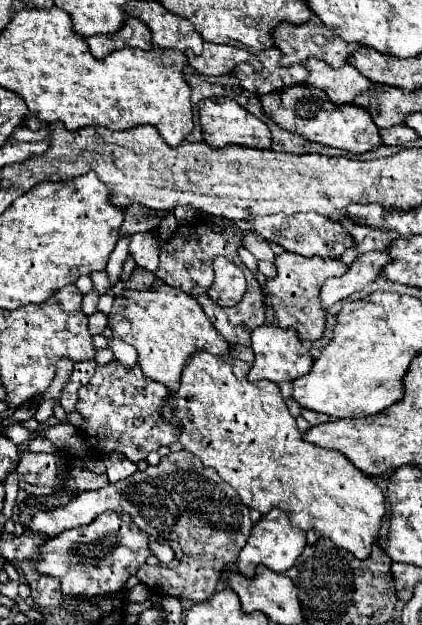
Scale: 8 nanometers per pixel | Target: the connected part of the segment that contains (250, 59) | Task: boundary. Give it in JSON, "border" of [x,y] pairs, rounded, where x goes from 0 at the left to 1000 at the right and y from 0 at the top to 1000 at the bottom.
{"border":[[[486,67],[481,70],[481,86],[462,90],[453,80],[443,80],[434,86],[443,90],[448,106],[457,112],[467,112],[472,118],[486,118],[486,122],[543,118],[571,99],[585,99],[600,109],[614,109],[614,96],[609,96],[604,86],[595,86],[595,83],[576,80],[576,77],[557,77],[557,74]]]}

